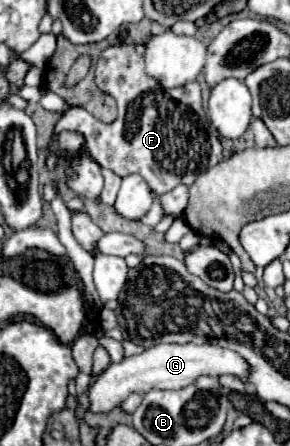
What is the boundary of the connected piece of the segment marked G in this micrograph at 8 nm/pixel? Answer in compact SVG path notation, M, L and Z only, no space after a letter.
M156 344L144 350L138 356L130 356L120 364L110 364L110 368L100 376L100 380L88 390L94 412L110 412L114 406L122 404L134 392L148 392L152 388L160 390L178 390L192 384L200 376L222 376L234 374L246 382L248 364L242 356L228 348L220 348L214 344Z

